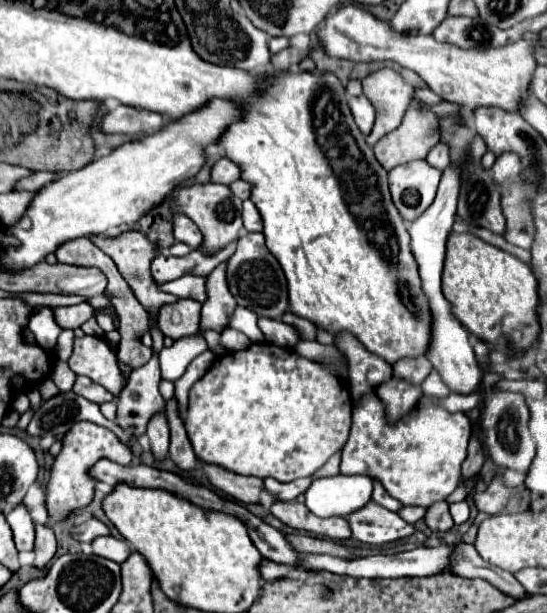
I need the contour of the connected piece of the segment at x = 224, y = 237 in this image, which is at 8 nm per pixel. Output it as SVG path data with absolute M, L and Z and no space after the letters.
M206 182L206 184L194 184L188 188L176 188L172 192L172 212L182 212L186 214L190 220L196 222L196 226L200 228L204 240L198 246L200 252L204 254L216 254L220 252L224 246L228 246L230 242L236 242L242 234L244 234L244 224L242 224L242 200L232 196L230 188L224 184L214 184L214 182Z

